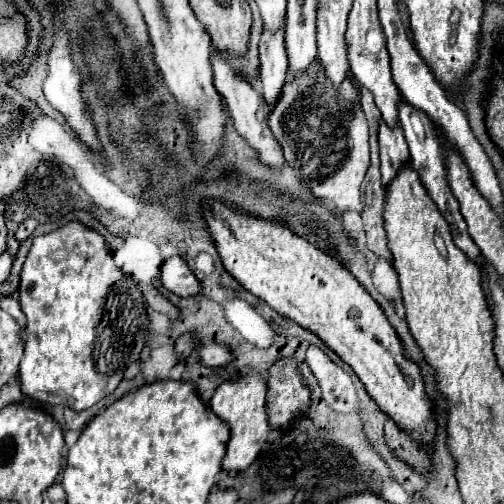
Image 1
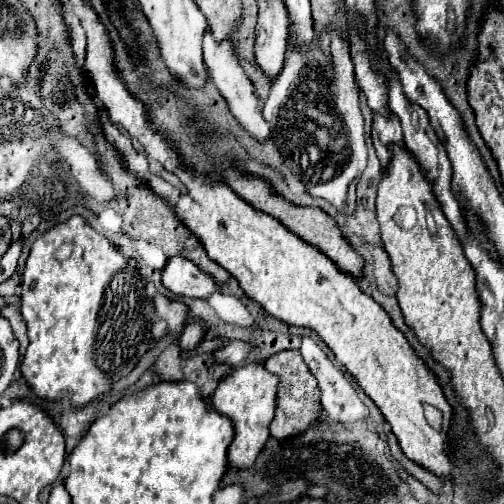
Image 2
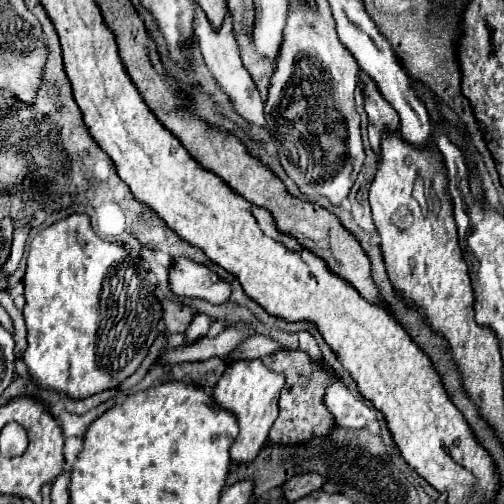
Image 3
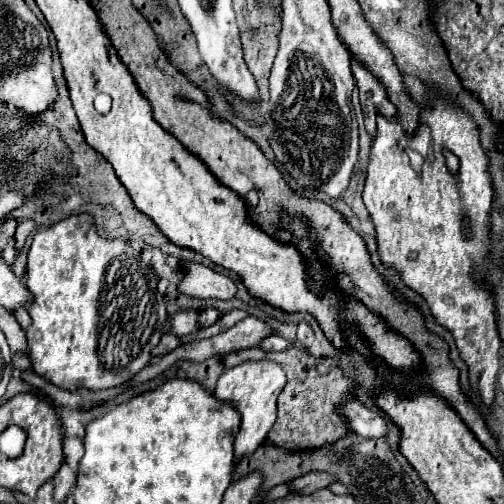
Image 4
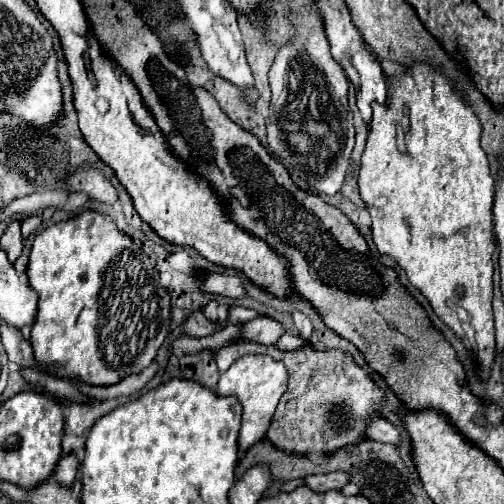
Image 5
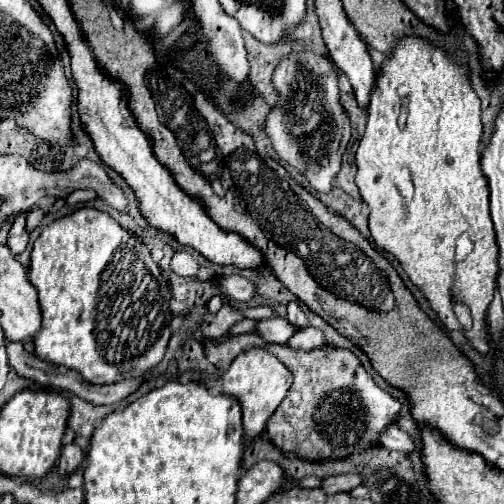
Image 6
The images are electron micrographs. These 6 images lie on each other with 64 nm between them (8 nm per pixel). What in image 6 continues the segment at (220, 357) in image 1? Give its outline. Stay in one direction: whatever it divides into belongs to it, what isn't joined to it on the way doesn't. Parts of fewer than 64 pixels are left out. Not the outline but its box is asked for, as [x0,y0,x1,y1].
[288,326,326,350]

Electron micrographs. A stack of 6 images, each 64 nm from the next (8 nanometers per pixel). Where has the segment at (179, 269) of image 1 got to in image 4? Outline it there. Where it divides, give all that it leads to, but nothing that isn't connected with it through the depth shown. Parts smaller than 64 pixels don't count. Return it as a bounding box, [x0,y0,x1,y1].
[180,262,236,300]

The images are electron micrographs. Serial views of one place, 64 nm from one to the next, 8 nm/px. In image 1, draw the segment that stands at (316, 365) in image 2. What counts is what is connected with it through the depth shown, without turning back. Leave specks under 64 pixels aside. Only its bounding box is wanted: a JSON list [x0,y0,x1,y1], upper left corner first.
[306,346,360,414]

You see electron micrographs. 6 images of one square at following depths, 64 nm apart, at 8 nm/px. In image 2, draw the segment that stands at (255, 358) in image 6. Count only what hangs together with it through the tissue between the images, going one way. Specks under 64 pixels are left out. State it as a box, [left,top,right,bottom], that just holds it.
[212,362,280,468]

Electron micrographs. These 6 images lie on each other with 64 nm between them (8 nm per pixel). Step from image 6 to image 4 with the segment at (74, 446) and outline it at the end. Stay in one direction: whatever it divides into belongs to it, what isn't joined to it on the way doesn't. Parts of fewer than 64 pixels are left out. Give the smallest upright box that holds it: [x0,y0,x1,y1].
[54,460,76,502]

